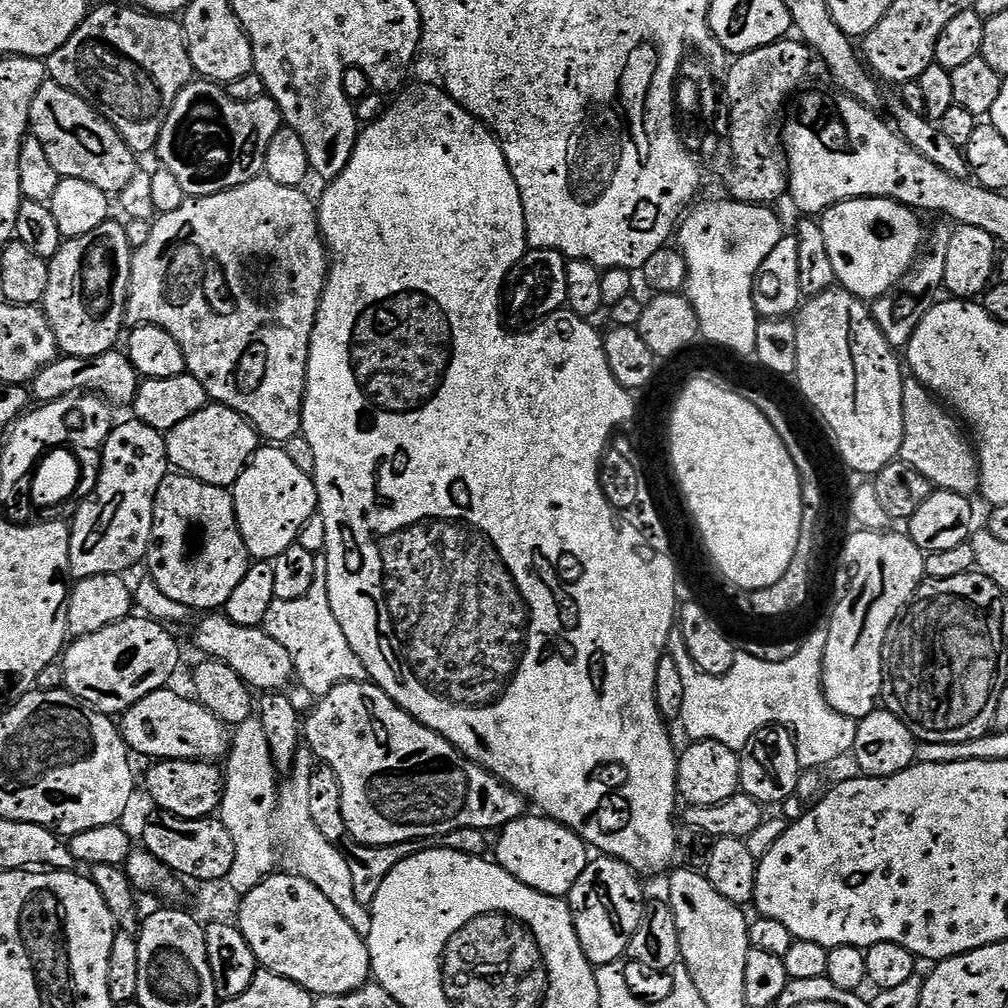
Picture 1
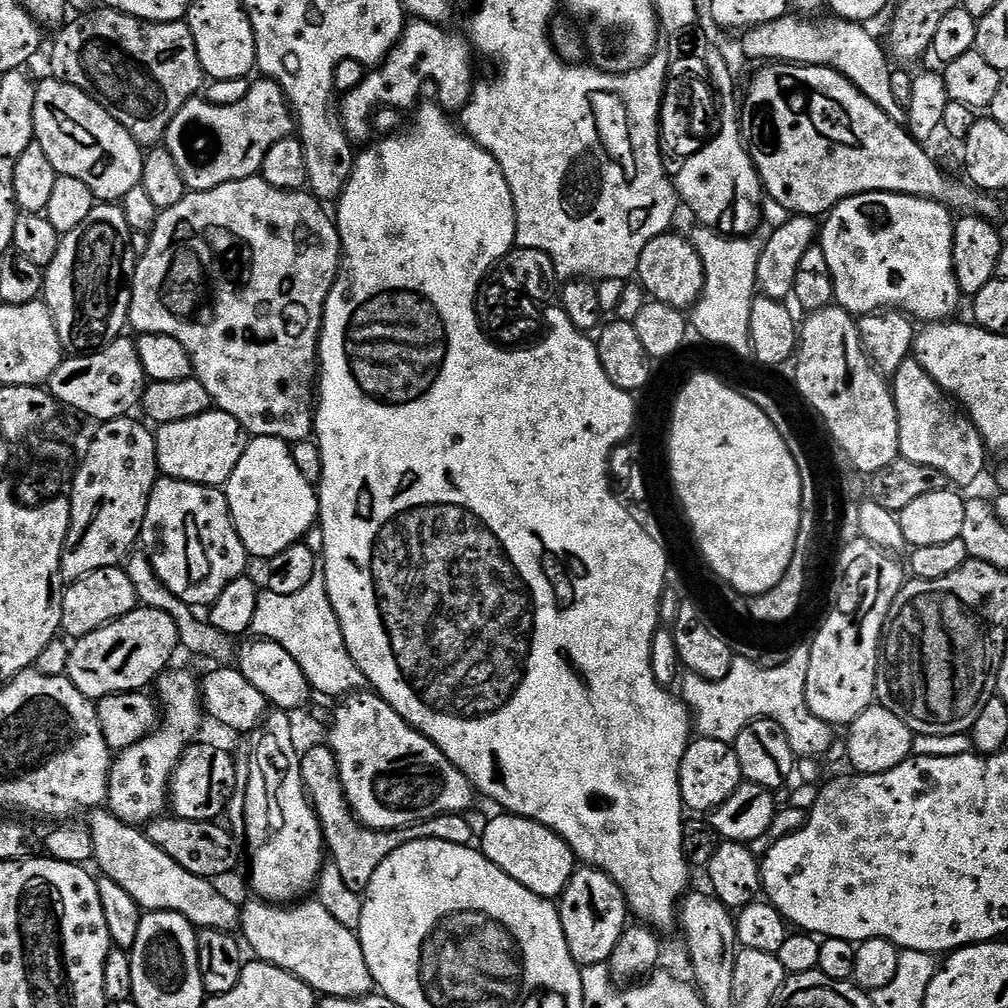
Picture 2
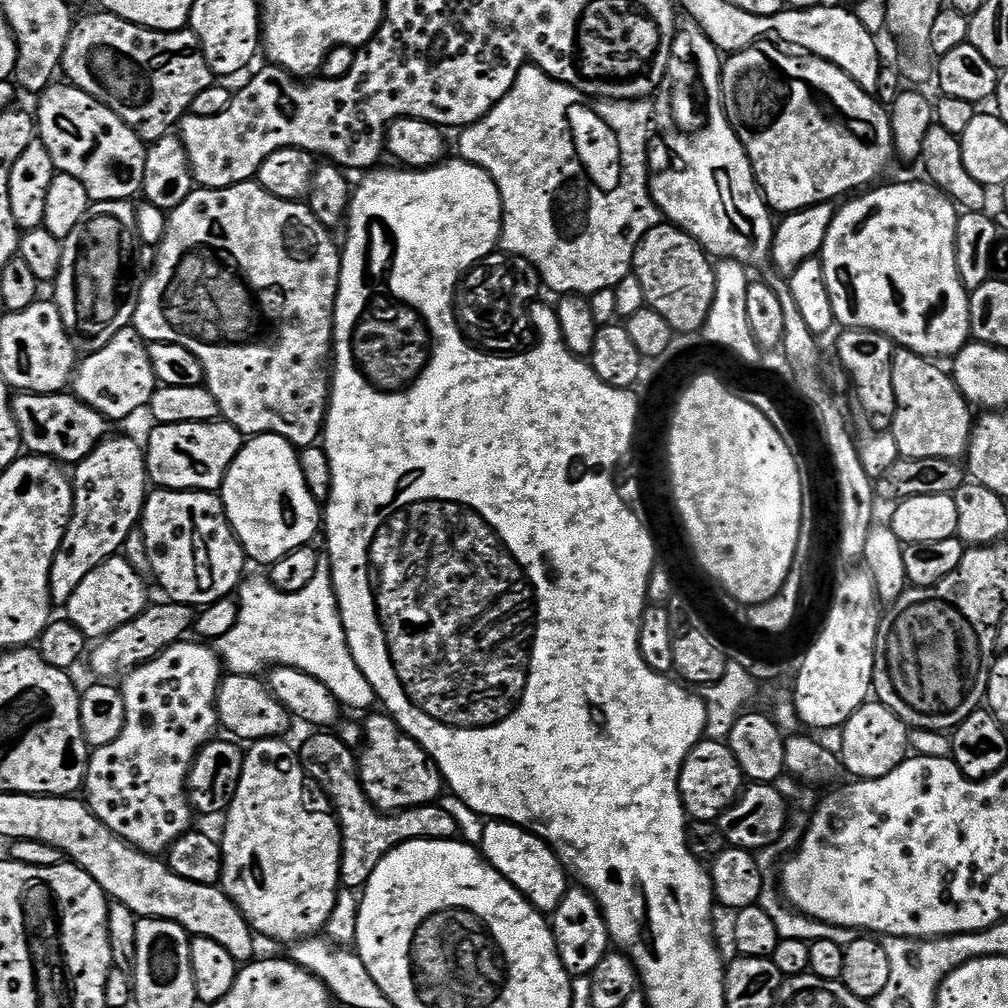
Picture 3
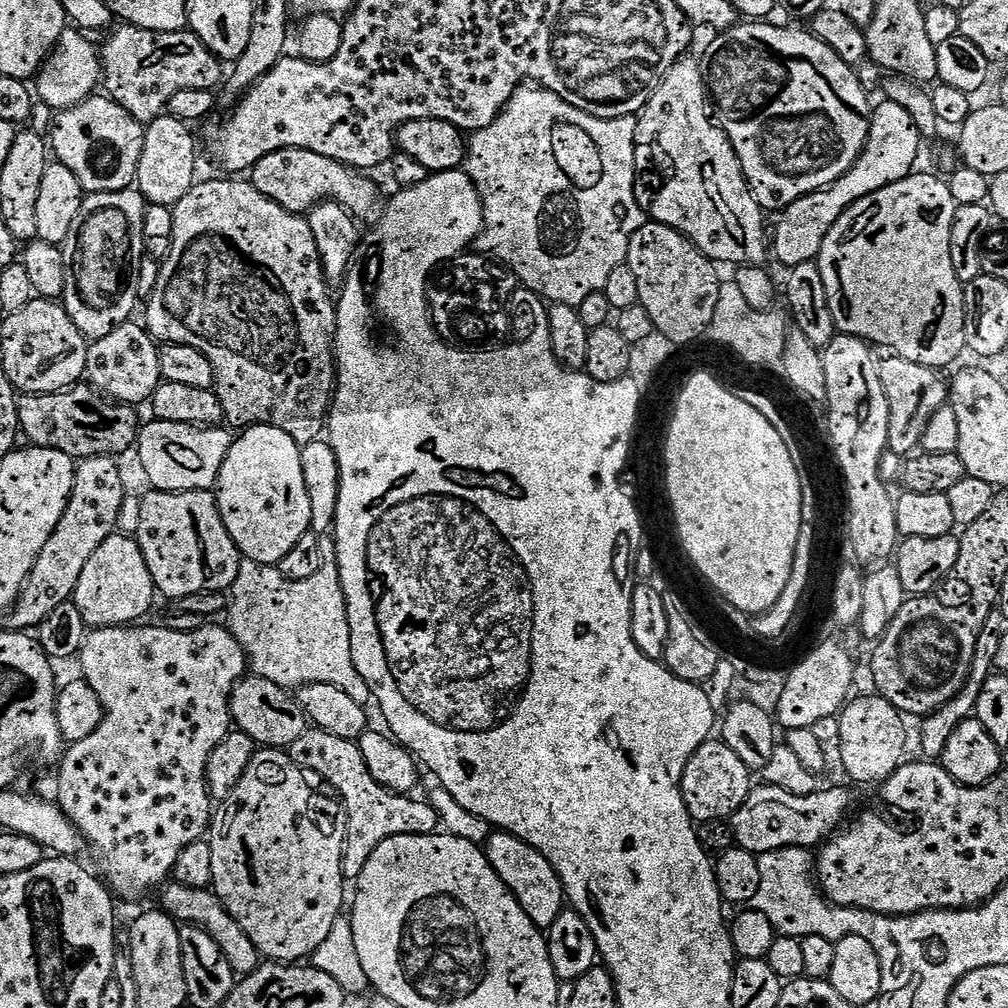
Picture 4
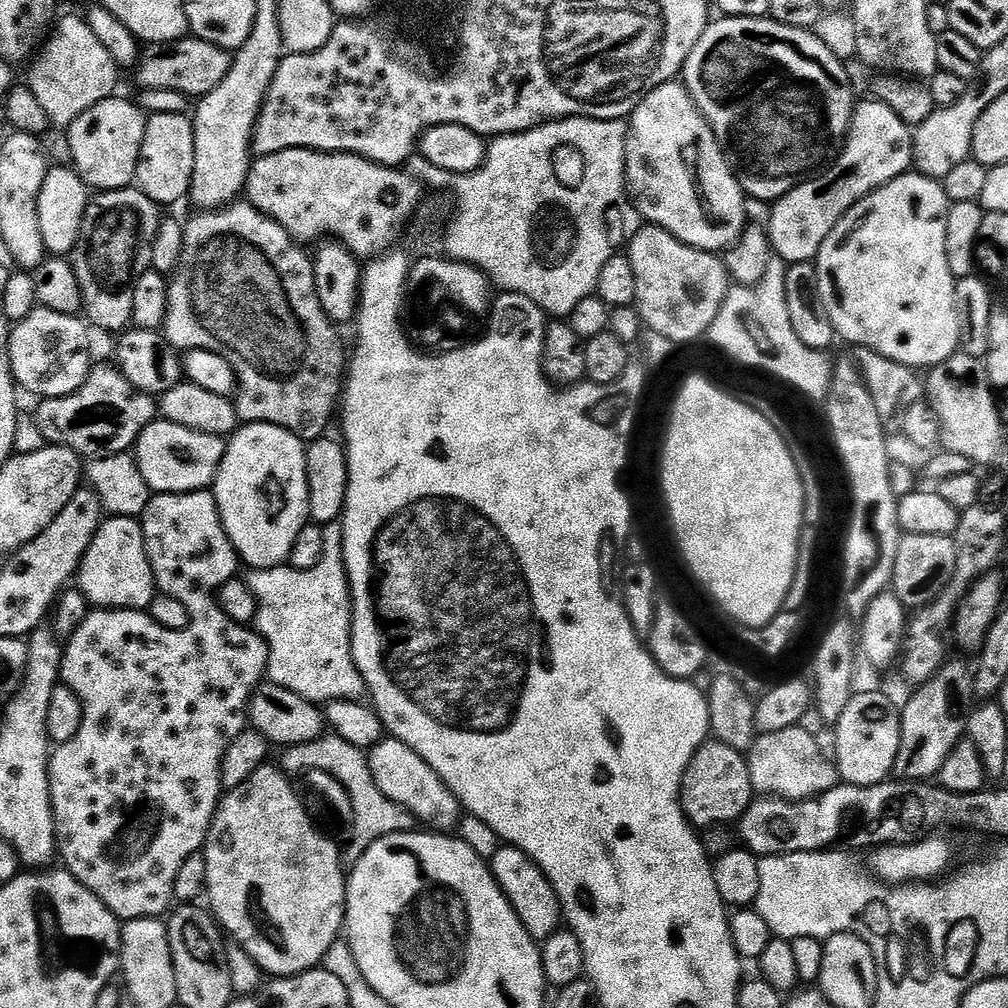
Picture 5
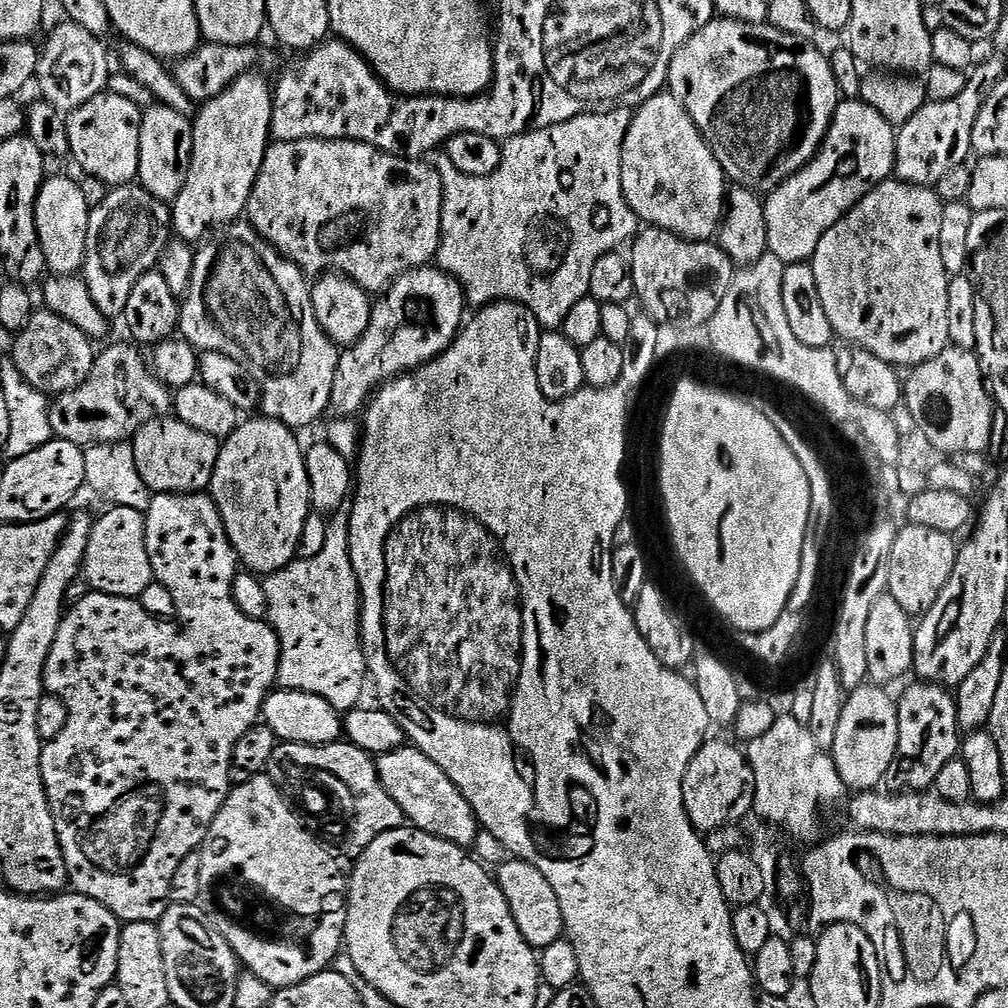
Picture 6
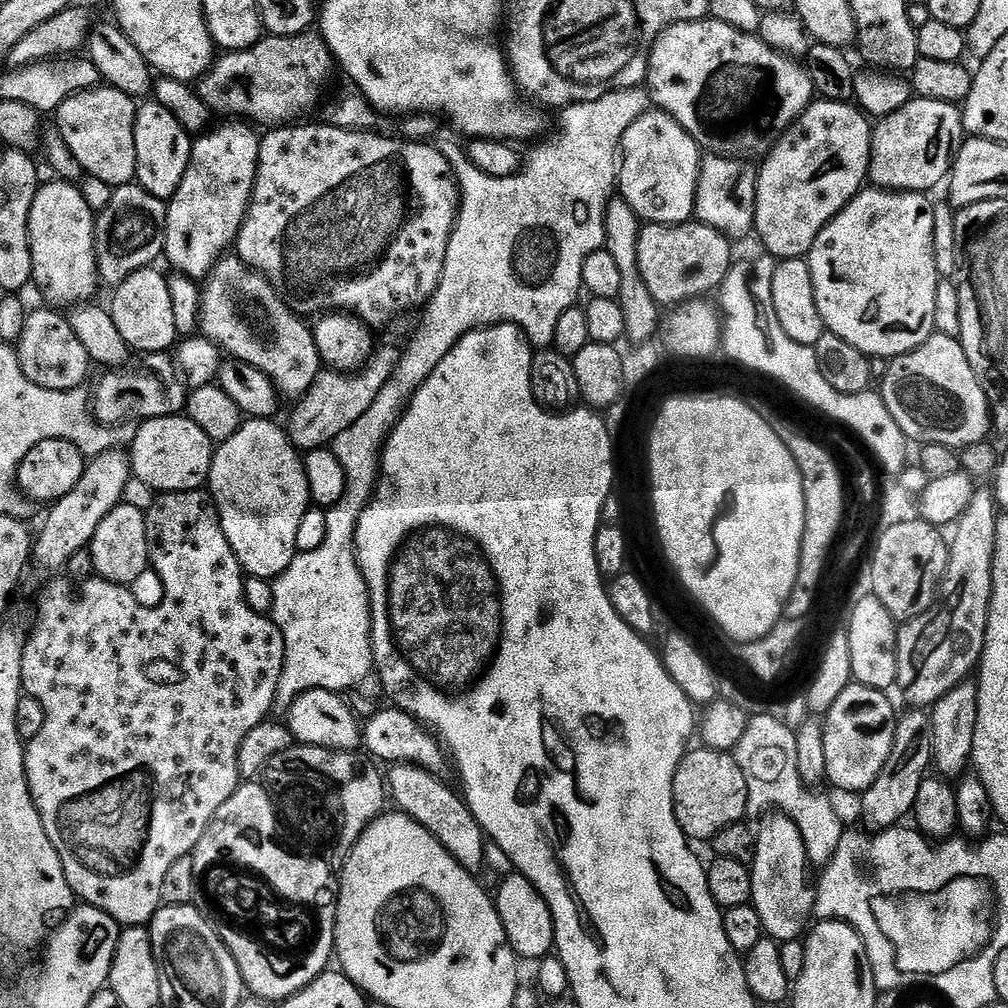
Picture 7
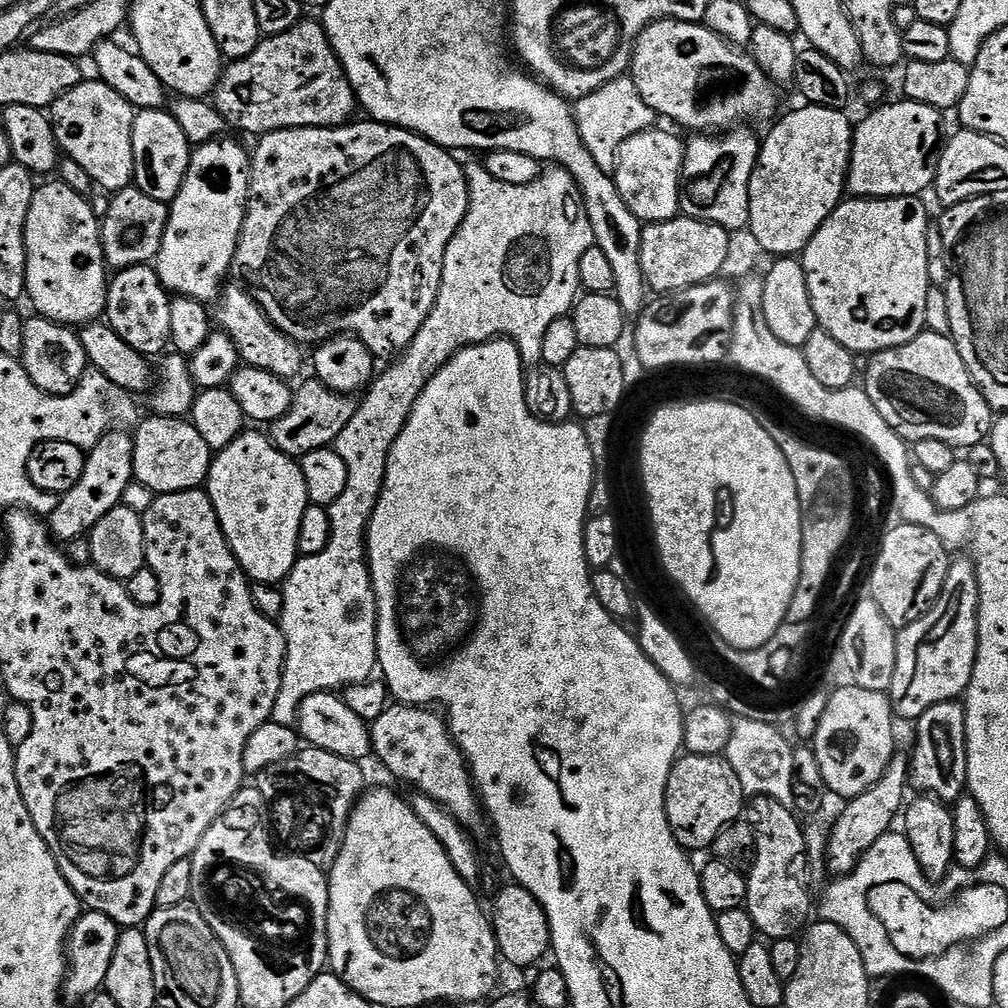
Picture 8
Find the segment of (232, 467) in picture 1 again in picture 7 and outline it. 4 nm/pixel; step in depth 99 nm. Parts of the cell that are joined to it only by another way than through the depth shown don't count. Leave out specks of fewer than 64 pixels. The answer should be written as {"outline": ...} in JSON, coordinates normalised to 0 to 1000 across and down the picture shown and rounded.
{"outline":[[[176,411],[142,418],[129,437],[129,459],[131,472],[140,476],[155,490],[164,488],[192,488],[206,479],[208,462],[212,451],[212,438],[186,412]]]}

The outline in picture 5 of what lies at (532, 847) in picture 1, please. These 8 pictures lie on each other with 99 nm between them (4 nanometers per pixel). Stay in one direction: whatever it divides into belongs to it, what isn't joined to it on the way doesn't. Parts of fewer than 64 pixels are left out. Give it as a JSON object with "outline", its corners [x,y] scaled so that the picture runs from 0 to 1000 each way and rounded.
{"outline":[[[496,839],[486,853],[486,860],[488,869],[529,933],[533,935],[545,933],[557,920],[558,906],[554,887],[540,864],[522,847],[518,847],[518,843],[507,839]]]}

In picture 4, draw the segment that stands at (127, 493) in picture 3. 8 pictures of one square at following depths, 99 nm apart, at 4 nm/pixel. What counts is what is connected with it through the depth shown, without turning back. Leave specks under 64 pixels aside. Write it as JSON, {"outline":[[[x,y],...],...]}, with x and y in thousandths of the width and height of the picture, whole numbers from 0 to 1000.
{"outline":[[[90,452],[88,456],[76,459],[73,486],[62,510],[62,518],[58,518],[58,526],[54,526],[50,538],[42,542],[42,550],[38,558],[34,558],[34,565],[24,579],[20,594],[10,604],[9,615],[6,616],[9,624],[39,624],[40,618],[53,605],[68,598],[77,581],[77,573],[81,573],[85,558],[89,558],[93,546],[97,546],[97,542],[101,542],[101,538],[105,538],[105,534],[116,527],[115,519],[123,500],[125,485],[123,472],[115,459],[109,452]]]}

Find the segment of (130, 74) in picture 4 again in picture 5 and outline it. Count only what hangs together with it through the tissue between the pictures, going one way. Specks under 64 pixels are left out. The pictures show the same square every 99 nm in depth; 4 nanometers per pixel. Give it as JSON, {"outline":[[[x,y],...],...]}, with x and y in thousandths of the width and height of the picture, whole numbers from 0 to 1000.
{"outline":[[[184,38],[168,44],[144,47],[133,72],[135,71],[135,79],[140,83],[140,88],[177,90],[185,96],[197,97],[208,93],[208,89],[212,89],[212,85],[224,77],[229,64],[230,56],[223,48],[217,48],[203,40]]]}

